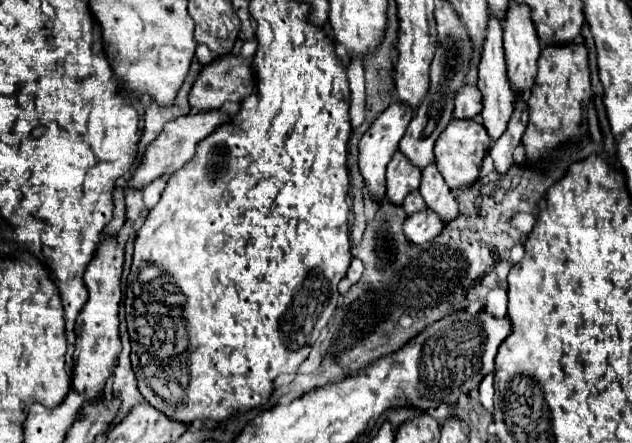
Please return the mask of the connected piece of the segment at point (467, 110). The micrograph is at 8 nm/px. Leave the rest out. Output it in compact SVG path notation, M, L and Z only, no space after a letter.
M461 86L455 92L455 118L475 118L481 112L481 92L475 86Z

